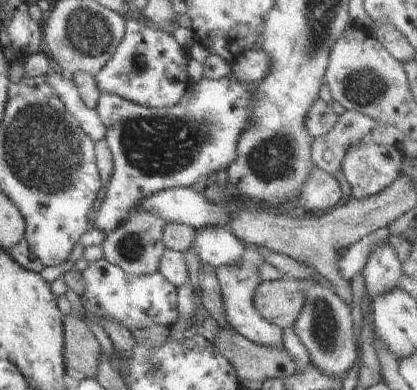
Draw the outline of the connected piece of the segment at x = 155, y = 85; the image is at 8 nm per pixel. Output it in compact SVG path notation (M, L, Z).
M126 20L125 33L113 57L94 79L99 93L118 95L149 108L175 107L191 82L187 73L190 57L172 34L151 28L140 20Z

